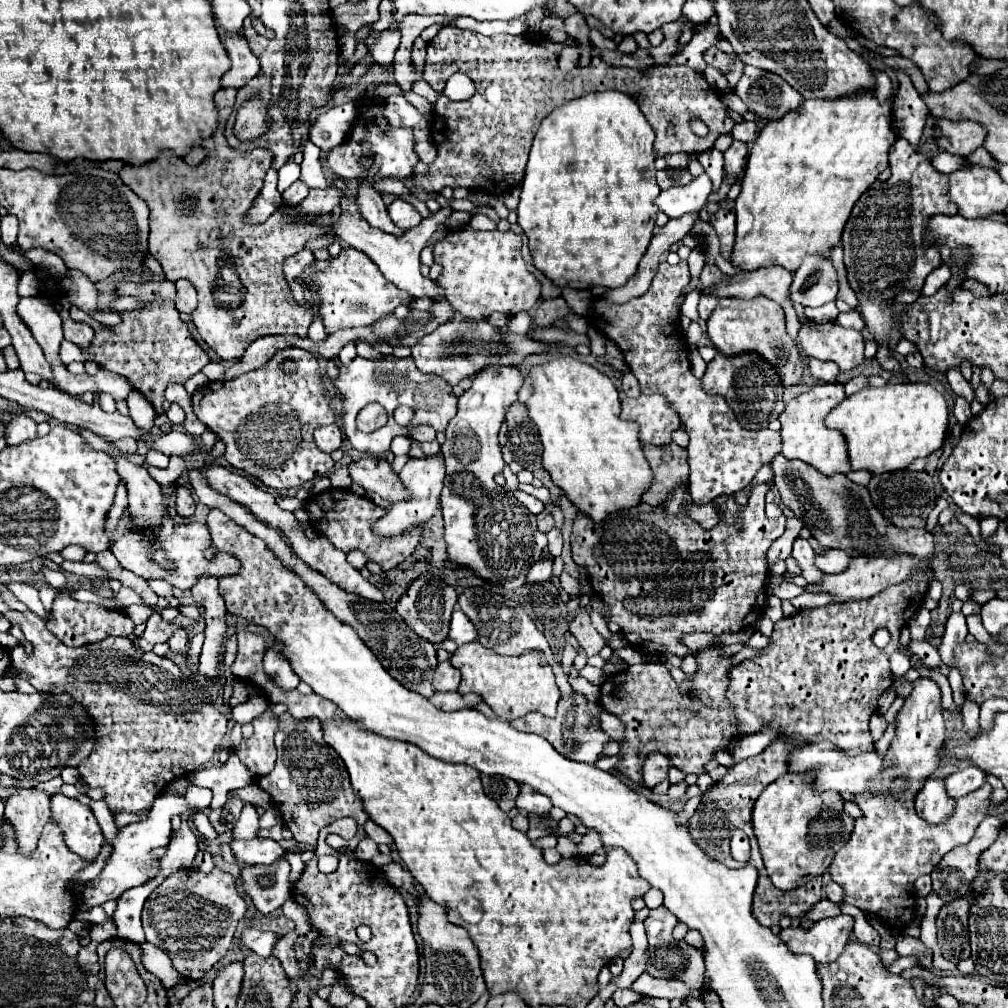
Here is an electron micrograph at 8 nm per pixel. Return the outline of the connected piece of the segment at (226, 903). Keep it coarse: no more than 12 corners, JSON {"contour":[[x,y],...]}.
{"contour":[[180,870],[146,900],[146,940],[200,980],[246,914],[234,876]]}

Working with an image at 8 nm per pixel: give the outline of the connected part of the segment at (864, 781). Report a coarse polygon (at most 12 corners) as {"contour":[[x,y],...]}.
{"contour":[[830,742],[790,754],[790,772],[816,770],[816,788],[864,794],[884,762]]}

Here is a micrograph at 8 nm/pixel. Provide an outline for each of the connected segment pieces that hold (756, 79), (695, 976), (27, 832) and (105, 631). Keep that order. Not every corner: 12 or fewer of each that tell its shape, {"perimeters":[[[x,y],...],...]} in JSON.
{"perimeters":[[[744,68],[734,92],[766,120],[804,98],[774,72]],[[664,906],[644,920],[646,972],[702,988],[702,952],[672,936]],[[16,788],[4,818],[22,854],[36,848],[50,822],[50,796]],[[64,590],[48,630],[66,646],[128,637],[135,624],[118,610],[84,604]]]}

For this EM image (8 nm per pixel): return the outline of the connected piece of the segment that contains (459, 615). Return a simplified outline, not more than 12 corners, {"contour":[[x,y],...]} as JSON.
{"contour":[[462,610],[452,614],[448,638],[458,646],[476,640]]}

